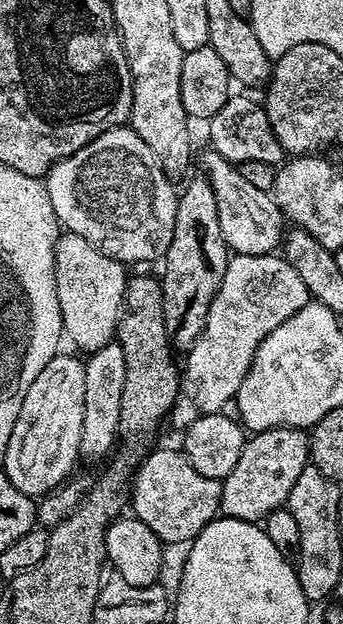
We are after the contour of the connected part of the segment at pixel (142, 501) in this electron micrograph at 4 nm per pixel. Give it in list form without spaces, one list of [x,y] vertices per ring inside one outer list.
[[[154,447],[145,459],[137,465],[131,481],[131,512],[143,526],[152,530],[162,542],[169,544],[188,545],[207,527],[211,521],[218,519],[221,511],[221,481],[203,478],[195,466],[185,457],[184,451],[173,448]]]

